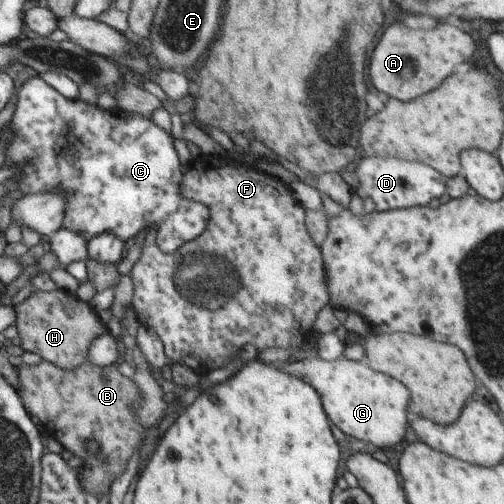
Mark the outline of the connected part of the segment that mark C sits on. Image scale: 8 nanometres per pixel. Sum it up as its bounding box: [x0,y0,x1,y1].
[6,75,210,253]

